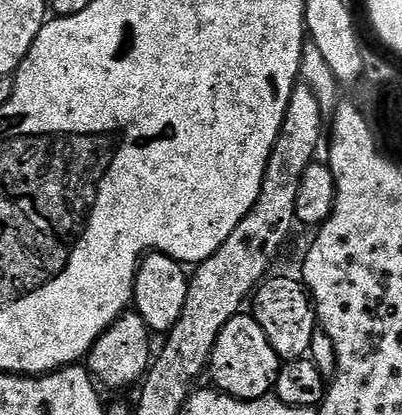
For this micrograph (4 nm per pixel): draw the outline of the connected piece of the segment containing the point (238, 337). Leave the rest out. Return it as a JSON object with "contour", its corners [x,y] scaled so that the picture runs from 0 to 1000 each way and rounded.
{"contour":[[[595,754],[572,766],[537,812],[517,904],[532,911],[530,930],[555,952],[575,952],[580,961],[659,961],[682,940],[694,882],[687,841],[677,841],[667,812],[657,812],[657,793],[647,793],[629,757]]]}

